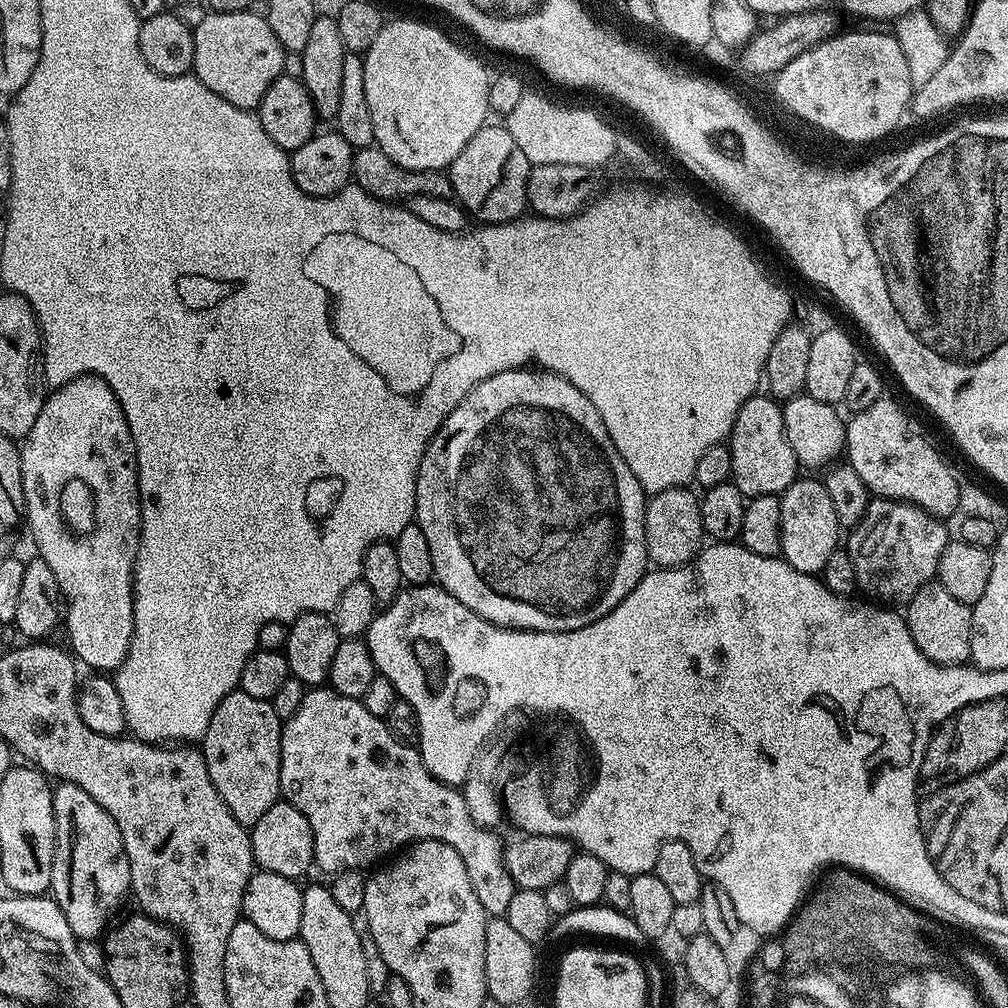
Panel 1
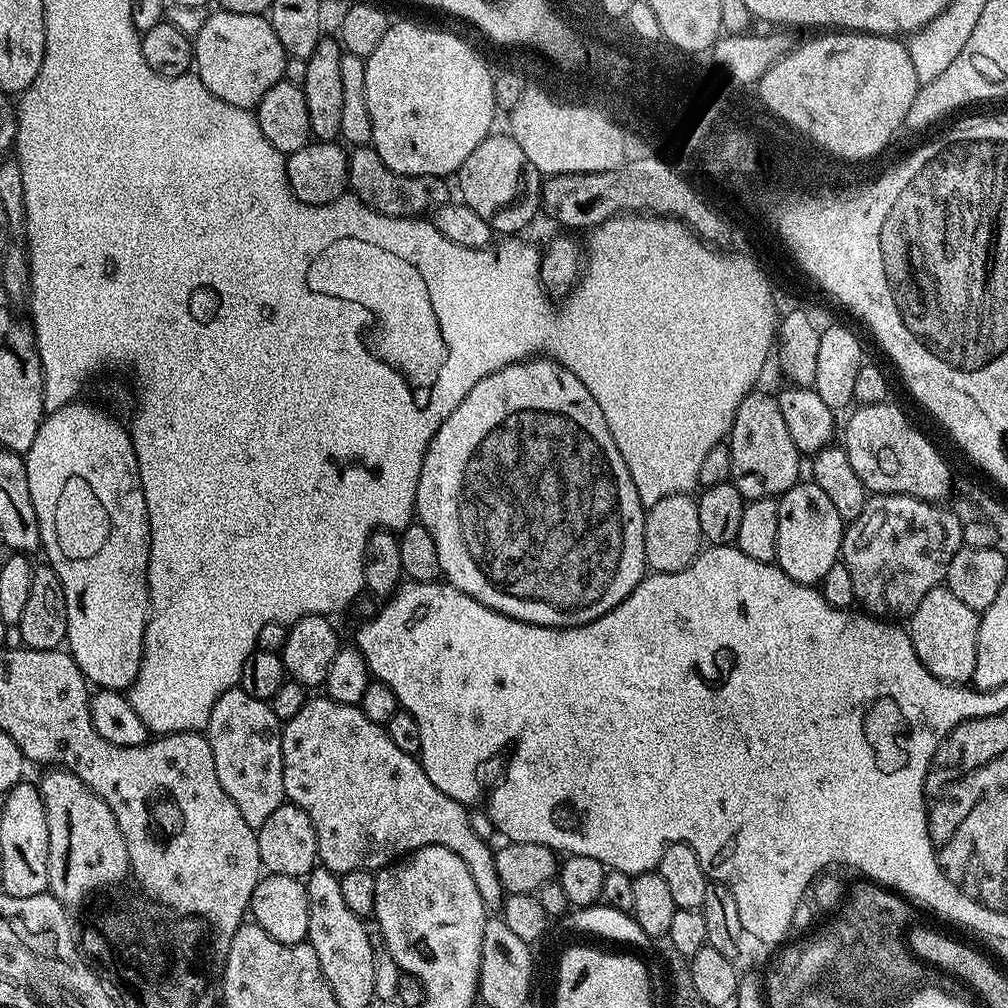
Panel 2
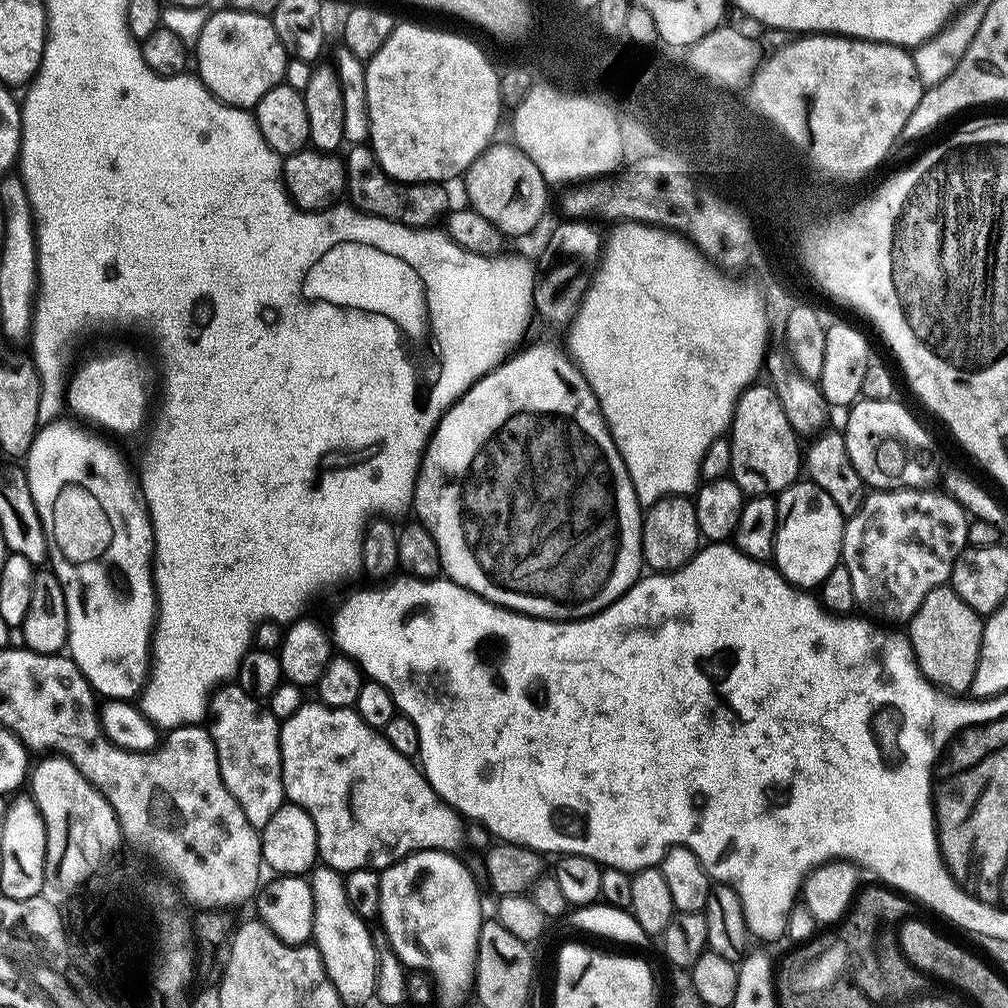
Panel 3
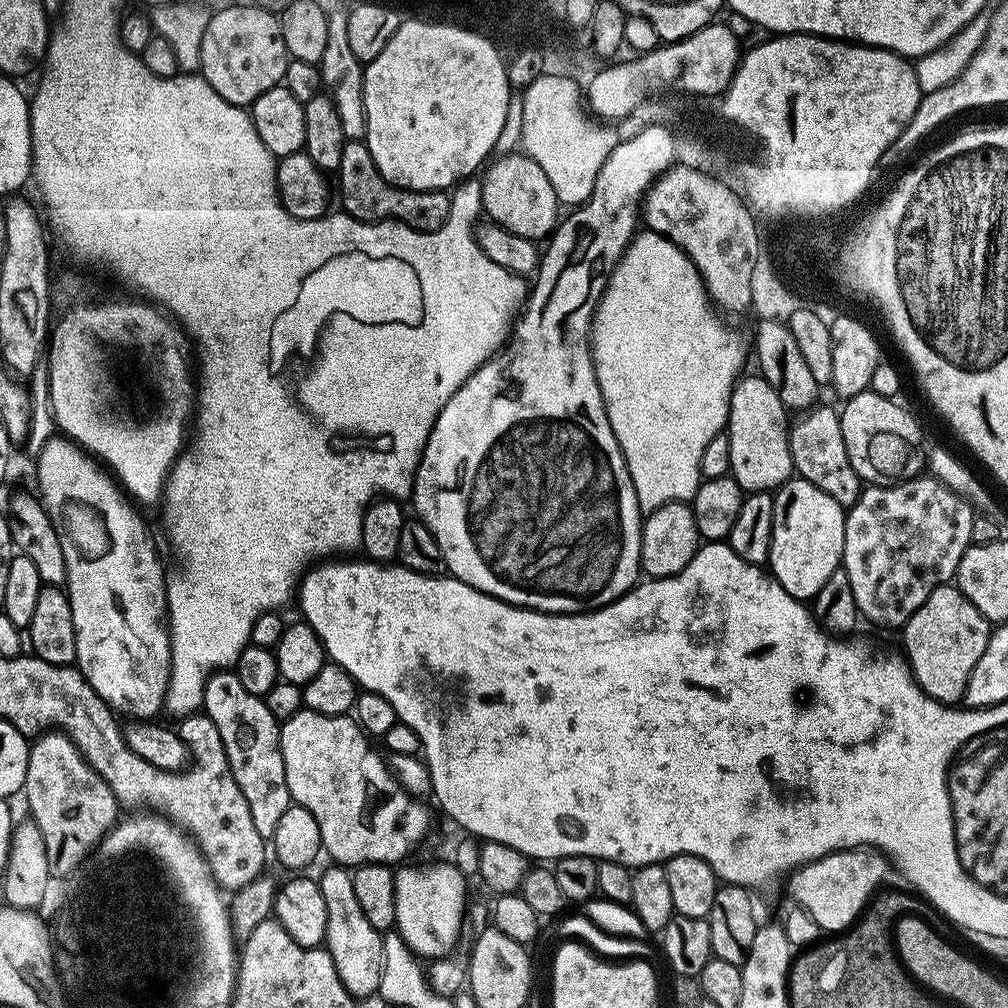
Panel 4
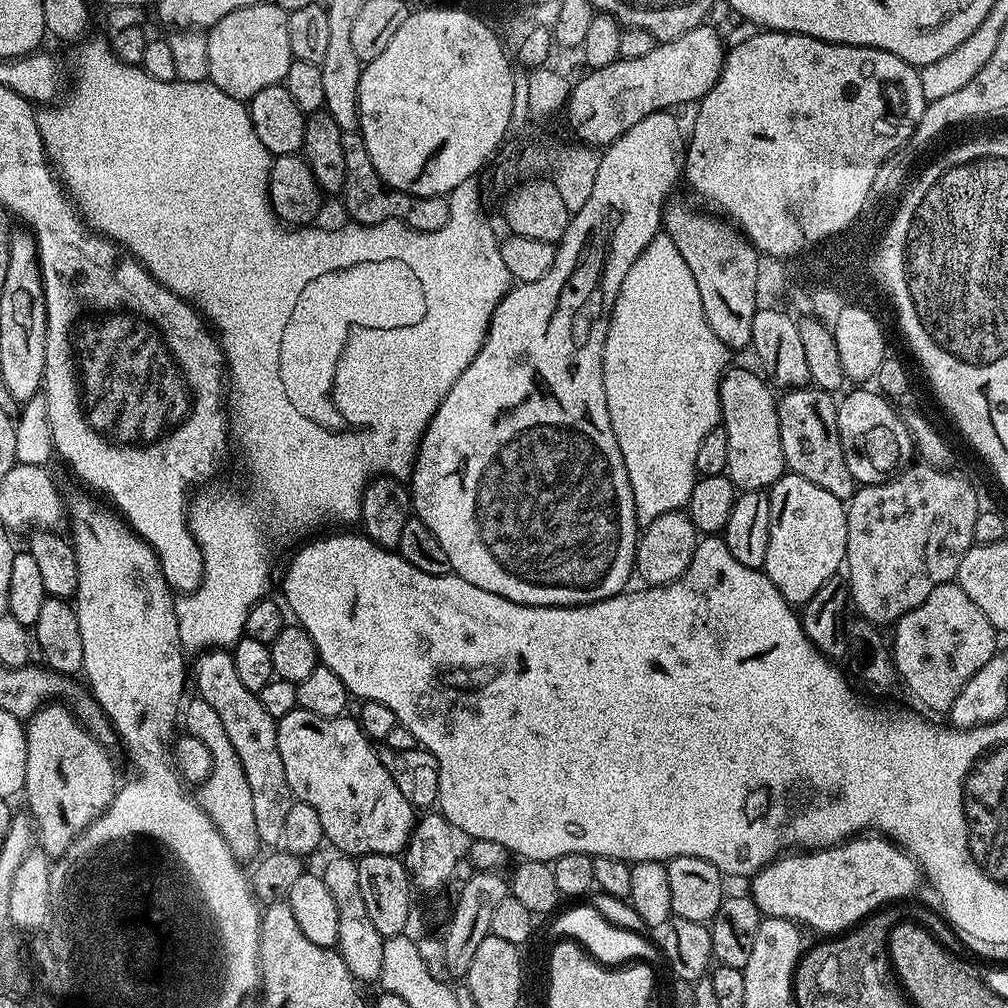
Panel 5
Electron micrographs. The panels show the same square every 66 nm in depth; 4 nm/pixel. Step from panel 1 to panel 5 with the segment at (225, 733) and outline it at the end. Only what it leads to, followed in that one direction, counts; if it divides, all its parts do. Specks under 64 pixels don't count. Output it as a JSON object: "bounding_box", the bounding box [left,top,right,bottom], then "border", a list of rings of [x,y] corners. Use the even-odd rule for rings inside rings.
{"bounding_box":[195,650,294,845],"border":[[[204,650],[195,660],[199,699],[210,702],[210,706],[218,710],[218,718],[222,718],[222,726],[242,761],[242,770],[246,770],[246,782],[250,782],[250,795],[254,801],[254,823],[258,826],[261,845],[279,845],[284,839],[286,818],[290,815],[294,797],[286,782],[286,770],[282,770],[282,754],[278,754],[277,721],[266,714],[259,695],[242,686],[238,670],[234,670],[231,651]]]}

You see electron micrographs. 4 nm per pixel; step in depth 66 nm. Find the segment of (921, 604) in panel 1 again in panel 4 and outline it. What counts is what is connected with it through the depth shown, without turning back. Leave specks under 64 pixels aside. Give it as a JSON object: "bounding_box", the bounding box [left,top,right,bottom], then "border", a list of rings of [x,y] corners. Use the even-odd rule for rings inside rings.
{"bounding_box":[903,583,990,706],"border":[[[947,583],[934,589],[930,598],[922,602],[920,609],[903,625],[903,632],[903,655],[912,679],[920,689],[941,704],[952,706],[963,701],[970,674],[974,666],[978,666],[982,650],[986,650],[990,621],[961,594],[959,588]]]}

